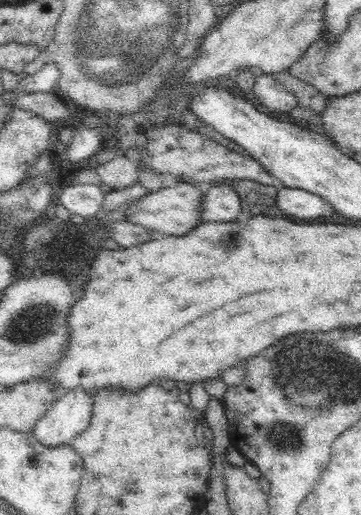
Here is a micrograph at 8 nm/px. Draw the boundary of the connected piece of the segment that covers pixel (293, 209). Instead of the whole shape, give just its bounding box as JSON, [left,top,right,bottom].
[278,188,335,220]

